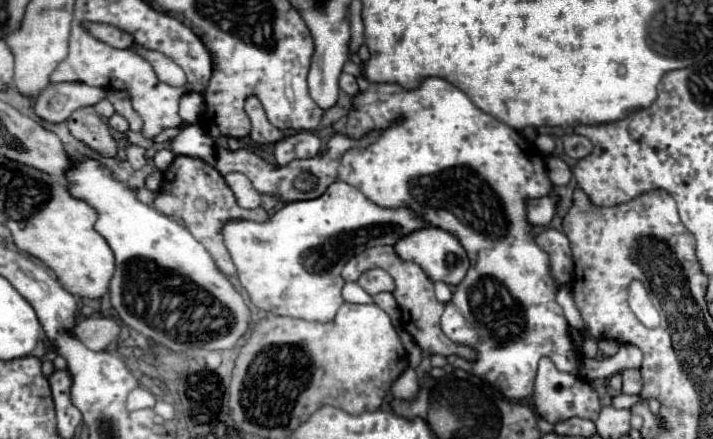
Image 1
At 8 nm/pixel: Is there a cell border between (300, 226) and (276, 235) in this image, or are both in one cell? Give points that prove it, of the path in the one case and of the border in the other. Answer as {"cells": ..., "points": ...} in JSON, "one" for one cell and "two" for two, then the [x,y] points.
{"cells":"one","points":[[288,231]]}

